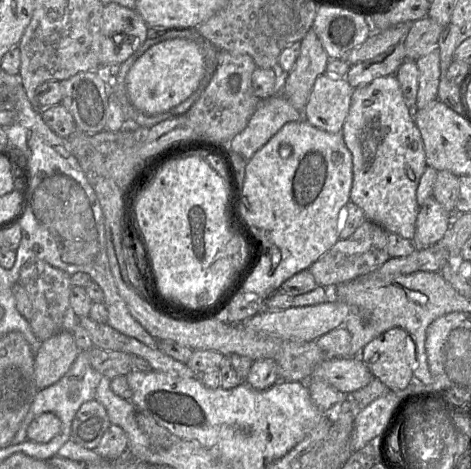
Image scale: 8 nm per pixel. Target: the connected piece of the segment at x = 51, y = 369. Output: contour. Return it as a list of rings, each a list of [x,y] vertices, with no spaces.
[[[63,331],[43,341],[34,362],[38,390],[58,382],[71,368],[79,352],[71,332]]]

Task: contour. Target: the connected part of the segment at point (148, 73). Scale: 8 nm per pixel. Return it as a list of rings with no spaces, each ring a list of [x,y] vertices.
[[[186,38],[162,41],[150,47],[131,66],[126,76],[129,99],[145,114],[157,115],[170,111],[198,89],[205,70],[206,58],[197,41]]]

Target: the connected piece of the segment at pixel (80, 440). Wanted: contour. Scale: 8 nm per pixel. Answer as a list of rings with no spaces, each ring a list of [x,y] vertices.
[[[97,400],[83,403],[71,428],[71,439],[88,450],[95,450],[111,425],[106,409]]]

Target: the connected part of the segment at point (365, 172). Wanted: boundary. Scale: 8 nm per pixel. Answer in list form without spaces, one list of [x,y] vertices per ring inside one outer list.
[[[395,74],[354,88],[342,135],[353,158],[350,201],[363,210],[367,220],[412,240],[420,210],[416,192],[427,164],[413,109],[406,105]]]

